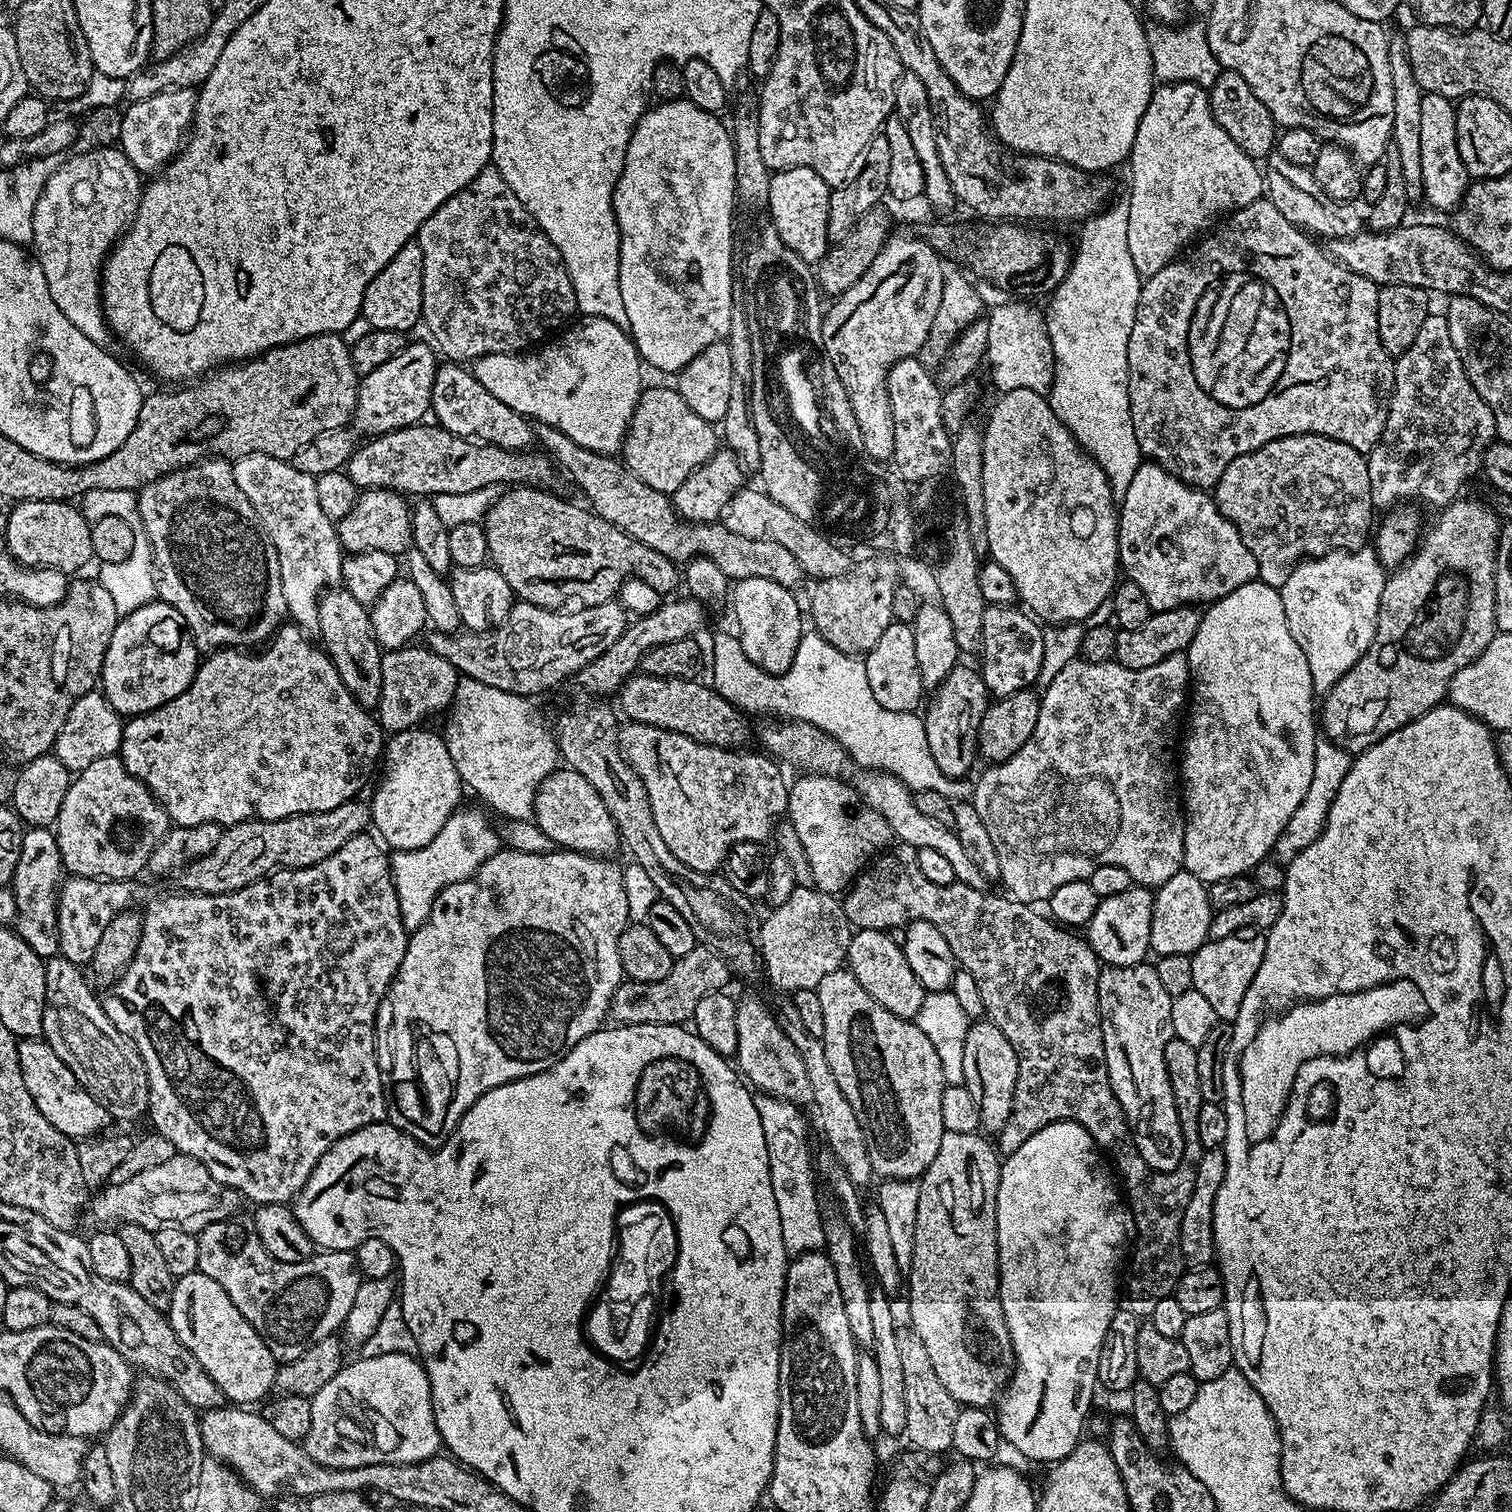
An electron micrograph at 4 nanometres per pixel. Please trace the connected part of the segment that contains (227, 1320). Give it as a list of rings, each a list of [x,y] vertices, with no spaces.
[[[198,1270],[179,1277],[166,1315],[182,1346],[202,1362],[202,1370],[214,1378],[233,1405],[255,1405],[255,1400],[263,1401],[269,1395],[267,1392],[273,1391],[278,1362],[254,1326],[242,1318],[242,1310],[230,1302],[230,1294],[214,1278],[206,1278]]]

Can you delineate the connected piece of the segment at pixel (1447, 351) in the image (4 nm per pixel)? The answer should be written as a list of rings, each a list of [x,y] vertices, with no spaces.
[[[1429,314],[1429,316],[1426,318],[1426,322],[1422,322],[1422,330],[1418,330],[1418,334],[1414,338],[1414,346],[1410,346],[1410,350],[1406,350],[1395,361],[1394,377],[1395,376],[1396,381],[1394,381],[1393,384],[1391,381],[1390,384],[1390,399],[1386,404],[1386,407],[1388,409],[1388,417],[1386,418],[1386,422],[1384,423],[1384,429],[1382,430],[1382,434],[1380,435],[1380,440],[1378,441],[1378,443],[1373,446],[1371,452],[1367,453],[1368,469],[1370,470],[1370,494],[1372,495],[1372,507],[1376,510],[1380,510],[1380,508],[1384,508],[1383,510],[1391,510],[1397,506],[1403,505],[1405,502],[1412,502],[1408,500],[1421,500],[1421,502],[1424,504],[1433,504],[1433,506],[1436,507],[1436,510],[1443,509],[1445,506],[1451,504],[1453,500],[1457,499],[1457,497],[1461,495],[1460,487],[1462,487],[1463,484],[1466,483],[1467,480],[1475,474],[1475,472],[1479,473],[1481,471],[1482,465],[1484,463],[1484,452],[1497,439],[1496,419],[1494,418],[1494,414],[1490,410],[1490,406],[1486,406],[1486,402],[1478,394],[1478,390],[1474,390],[1474,386],[1470,382],[1470,378],[1468,377],[1468,375],[1466,374],[1466,370],[1462,366],[1462,358],[1458,358],[1458,350],[1454,350],[1454,342],[1450,342],[1450,326],[1448,325],[1447,315],[1440,314],[1440,316],[1436,316],[1436,314]]]

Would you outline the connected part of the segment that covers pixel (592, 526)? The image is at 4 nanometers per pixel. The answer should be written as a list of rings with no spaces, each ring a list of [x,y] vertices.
[[[538,486],[509,487],[490,506],[482,519],[491,567],[497,568],[502,578],[510,582],[513,593],[519,599],[534,606],[542,606],[551,612],[577,612],[613,599],[625,580],[632,577],[646,582],[647,586],[652,586],[661,594],[681,587],[682,572],[677,561],[666,558],[666,554],[658,554],[658,550],[650,550],[650,546],[630,538],[621,528],[606,522],[587,507],[579,508],[578,505],[548,491],[552,490],[543,490]]]

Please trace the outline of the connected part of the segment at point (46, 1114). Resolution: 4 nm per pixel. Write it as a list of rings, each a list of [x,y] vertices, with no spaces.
[[[24,1038],[17,1043],[16,1049],[22,1082],[26,1082],[26,1090],[30,1090],[34,1106],[42,1110],[42,1118],[46,1118],[50,1126],[69,1138],[91,1138],[107,1129],[104,1127],[110,1121],[108,1109],[77,1082],[66,1062],[54,1054],[47,1042],[40,1038]]]

